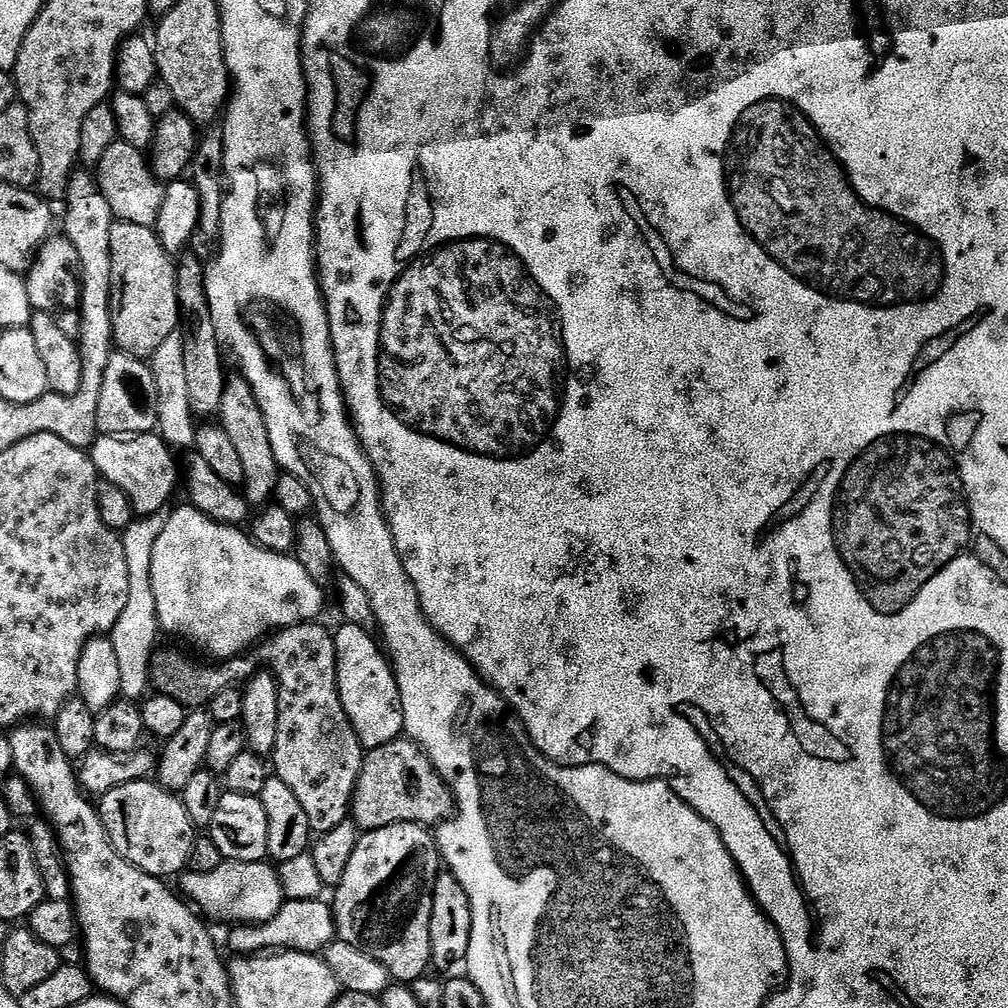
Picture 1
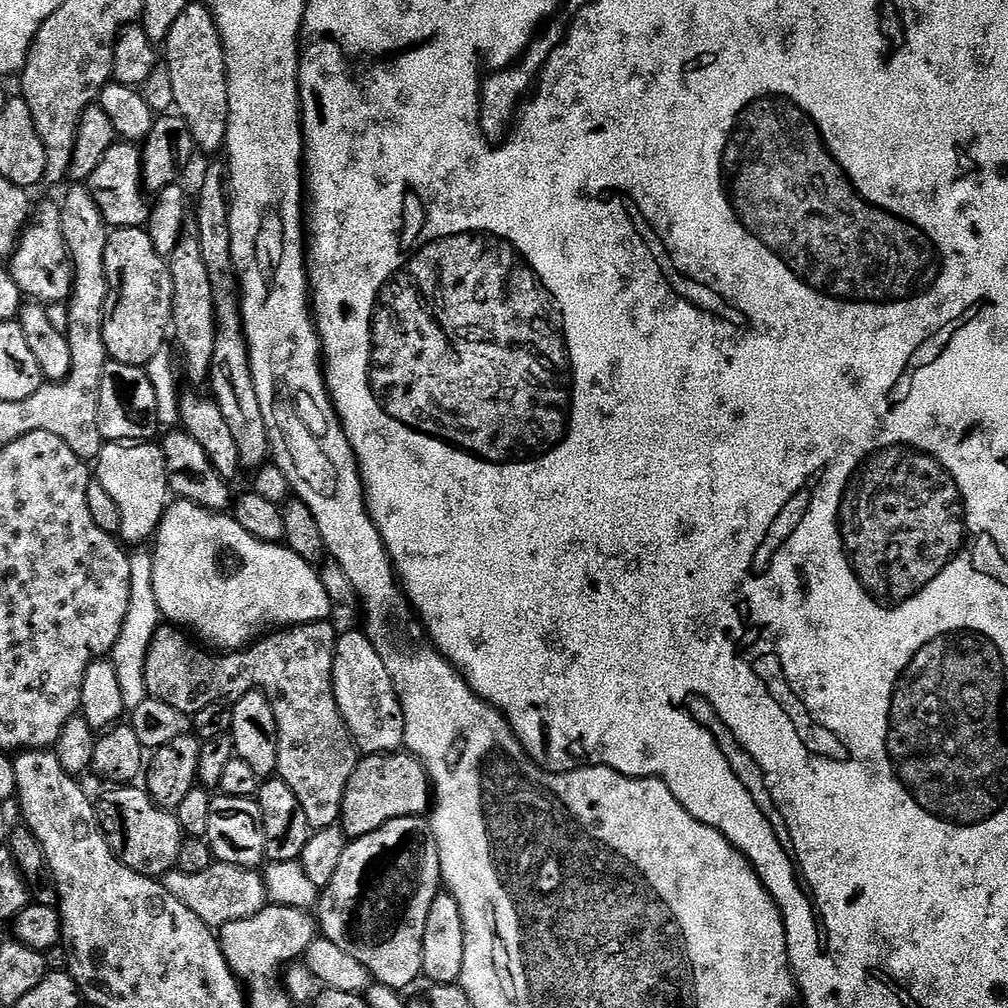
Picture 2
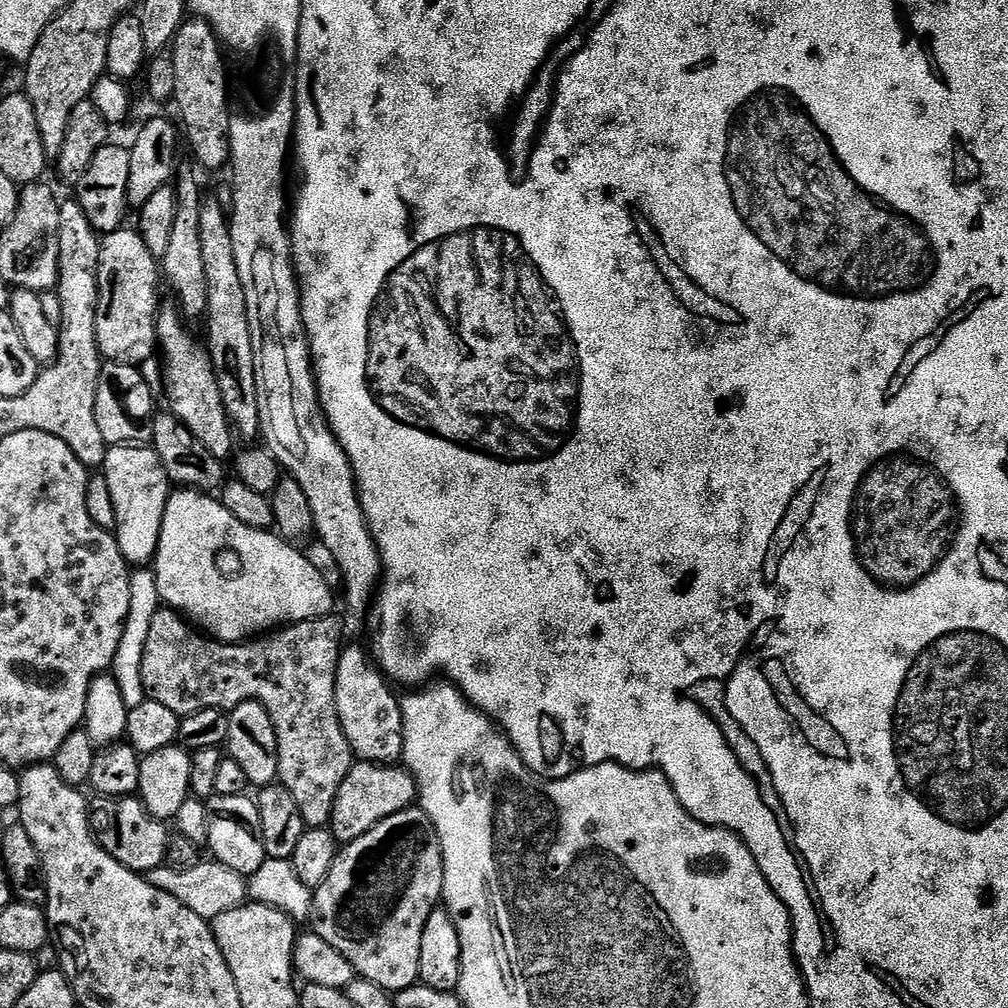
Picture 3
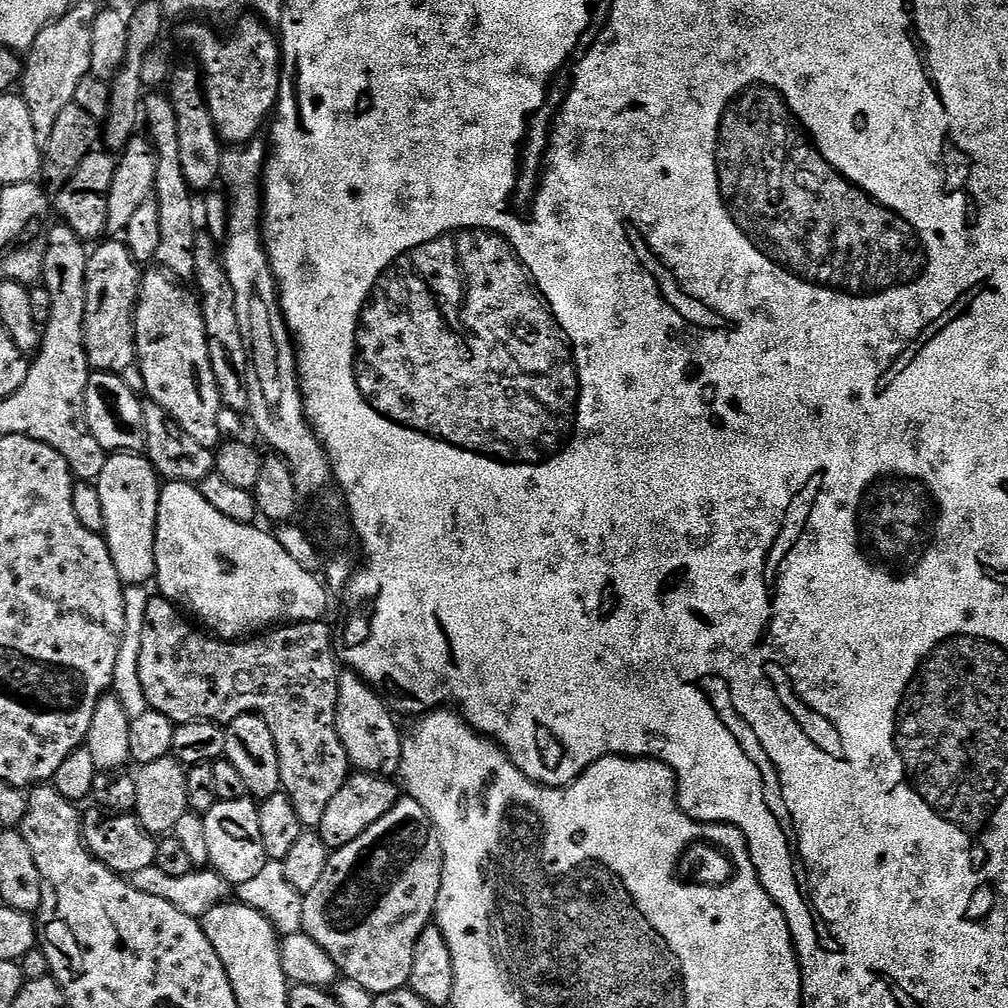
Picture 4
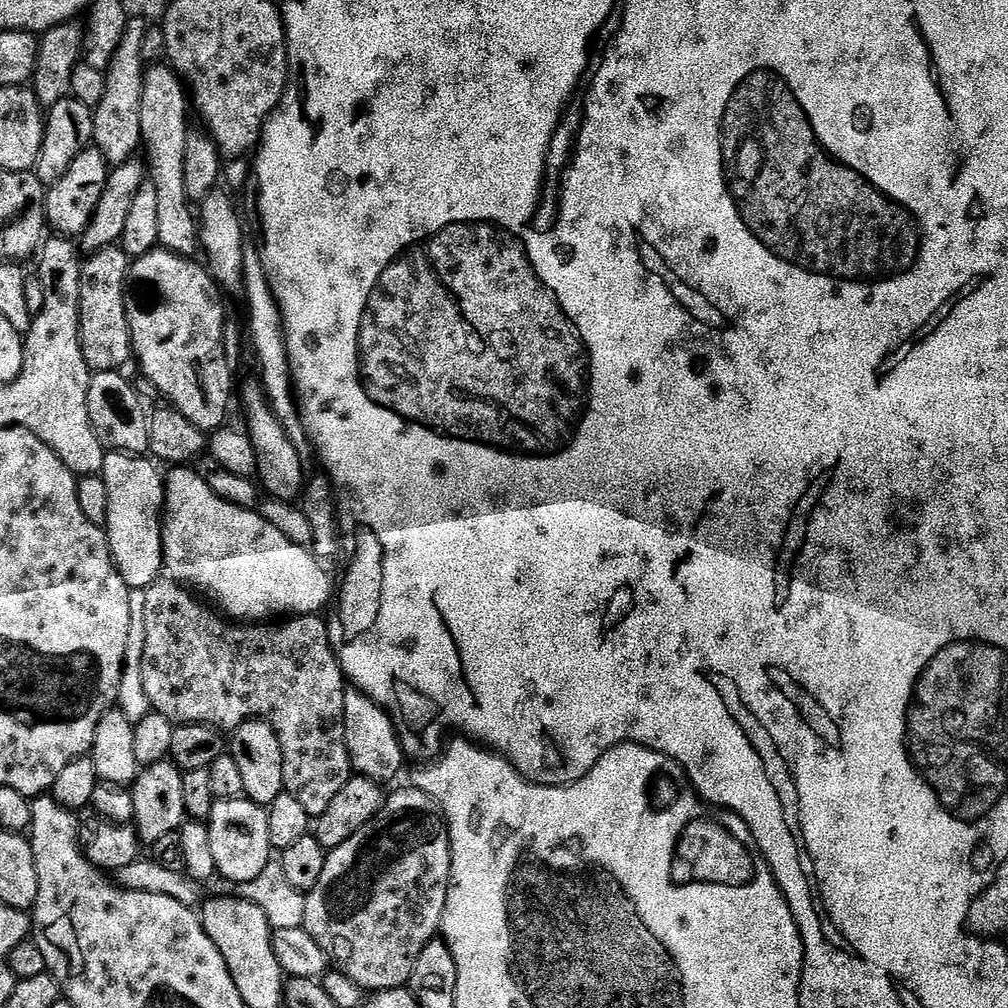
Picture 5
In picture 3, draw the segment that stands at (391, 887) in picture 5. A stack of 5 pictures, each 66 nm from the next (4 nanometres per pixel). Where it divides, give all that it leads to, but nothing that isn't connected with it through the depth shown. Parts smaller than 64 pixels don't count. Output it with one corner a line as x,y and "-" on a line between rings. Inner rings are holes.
413,806
386,818
382,822
378,822
378,826
374,826
369,832
362,834
362,838
343,845
337,851
334,866
330,866
330,874
326,874
326,882
322,882
322,886
313,891
310,928
311,931
317,932
322,938
326,938
326,942
330,942
330,946
334,946
334,950
342,953
346,962
350,962
353,973
359,979
374,982
374,986
382,986
385,992
395,994
406,990
411,984
419,981
418,961
422,954
422,930
426,930
426,918
430,918
432,911
441,903
443,894
444,852
440,848
440,839
437,838
436,828
432,825
431,818
425,814
424,809

